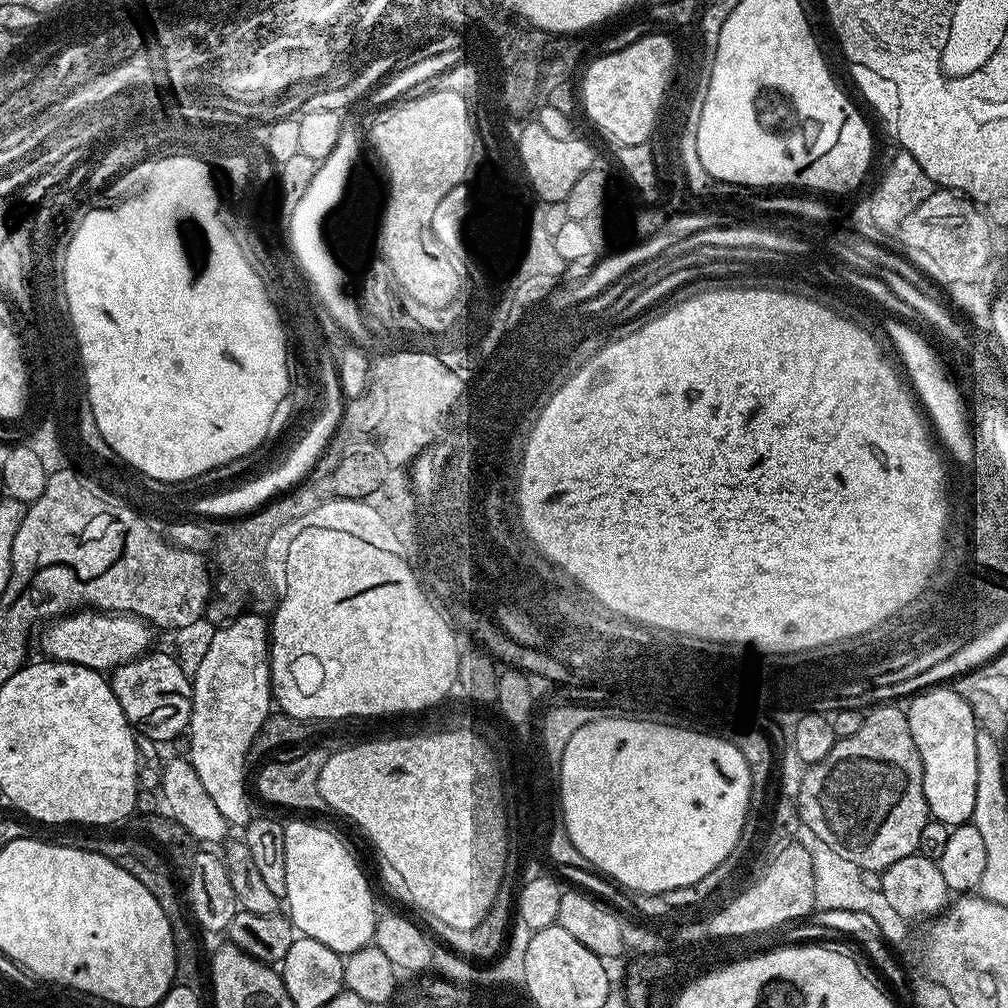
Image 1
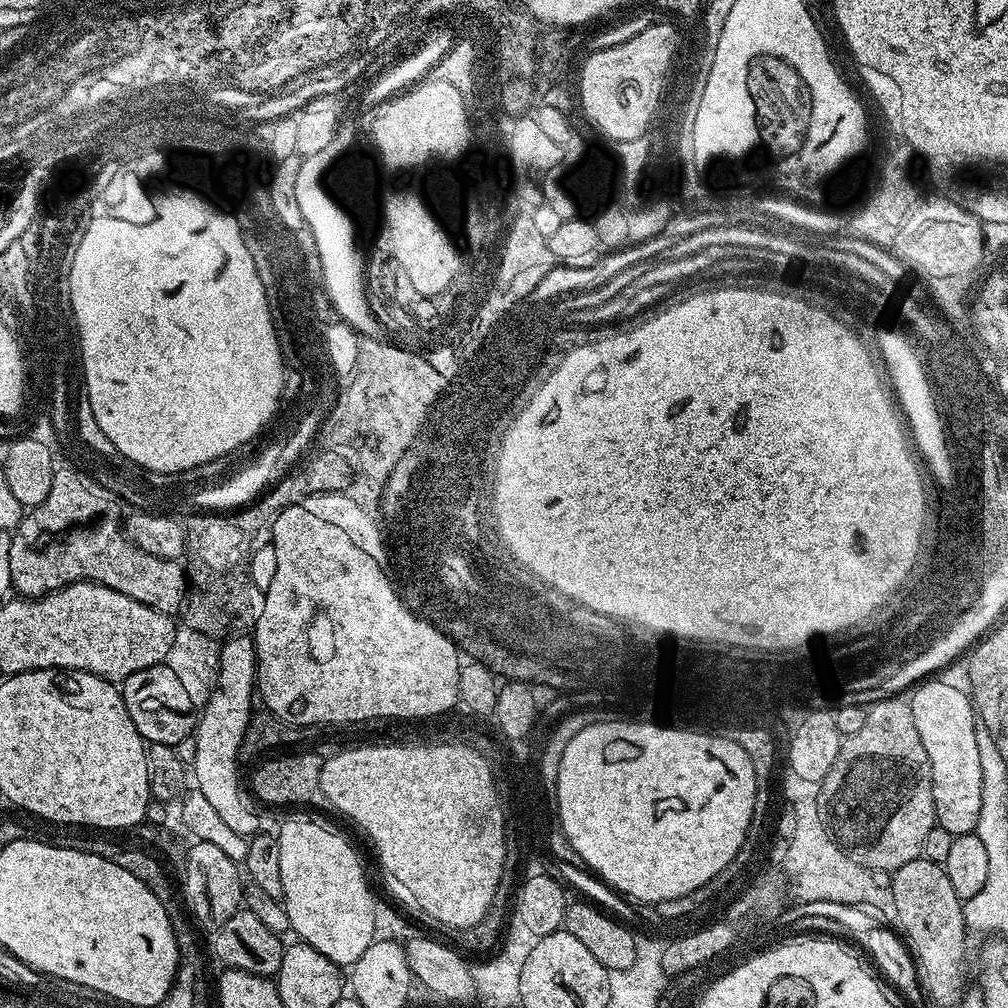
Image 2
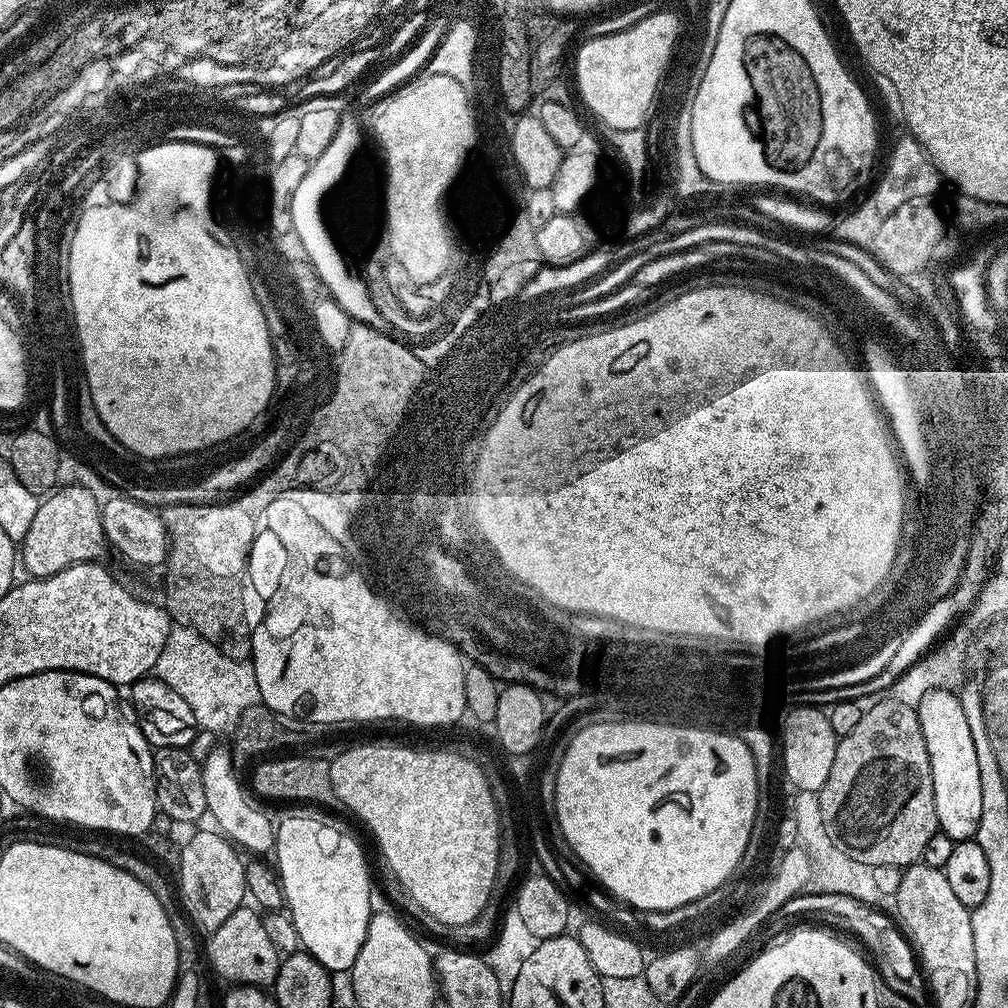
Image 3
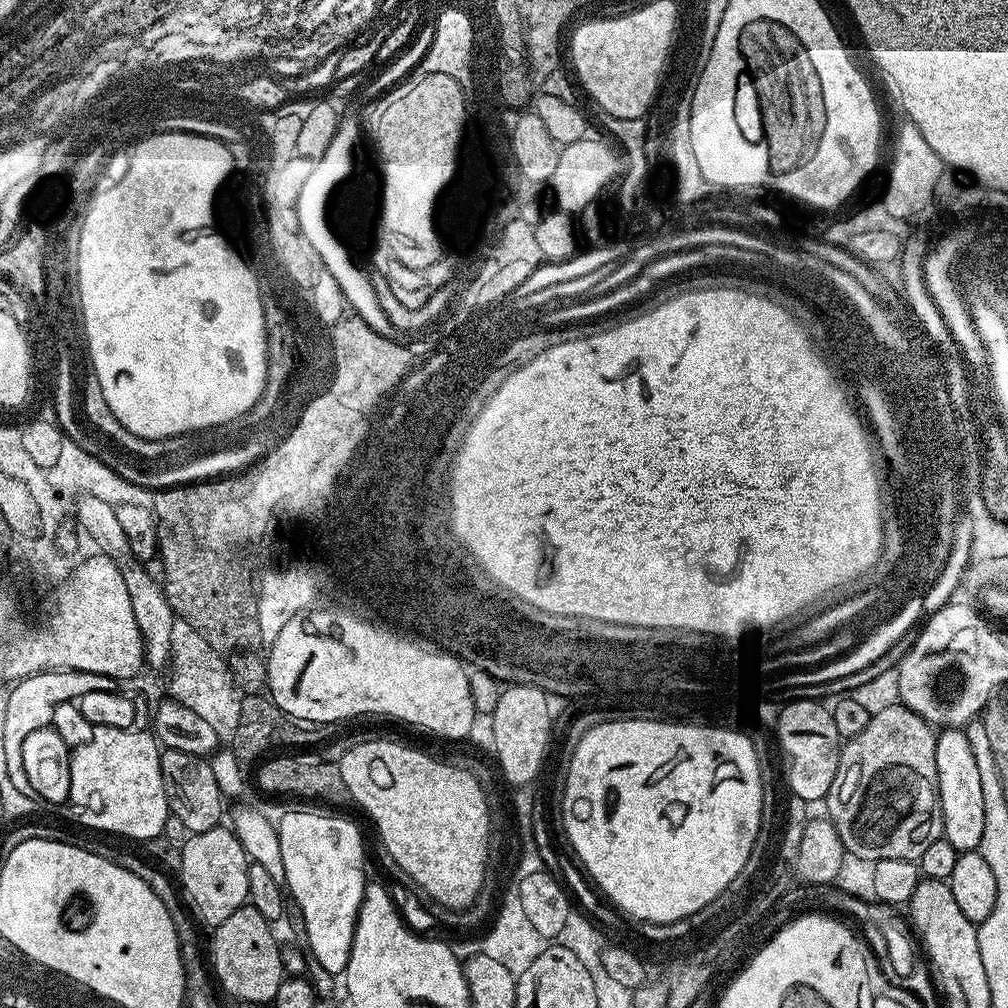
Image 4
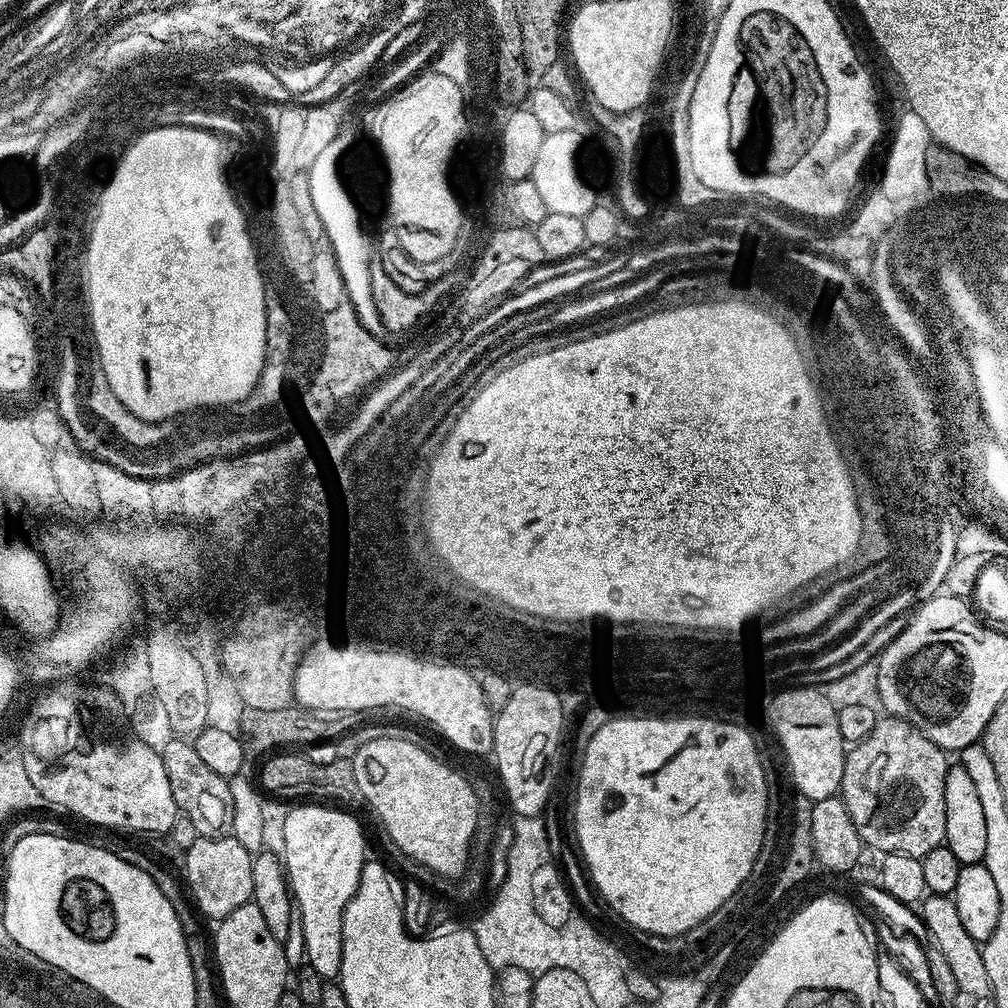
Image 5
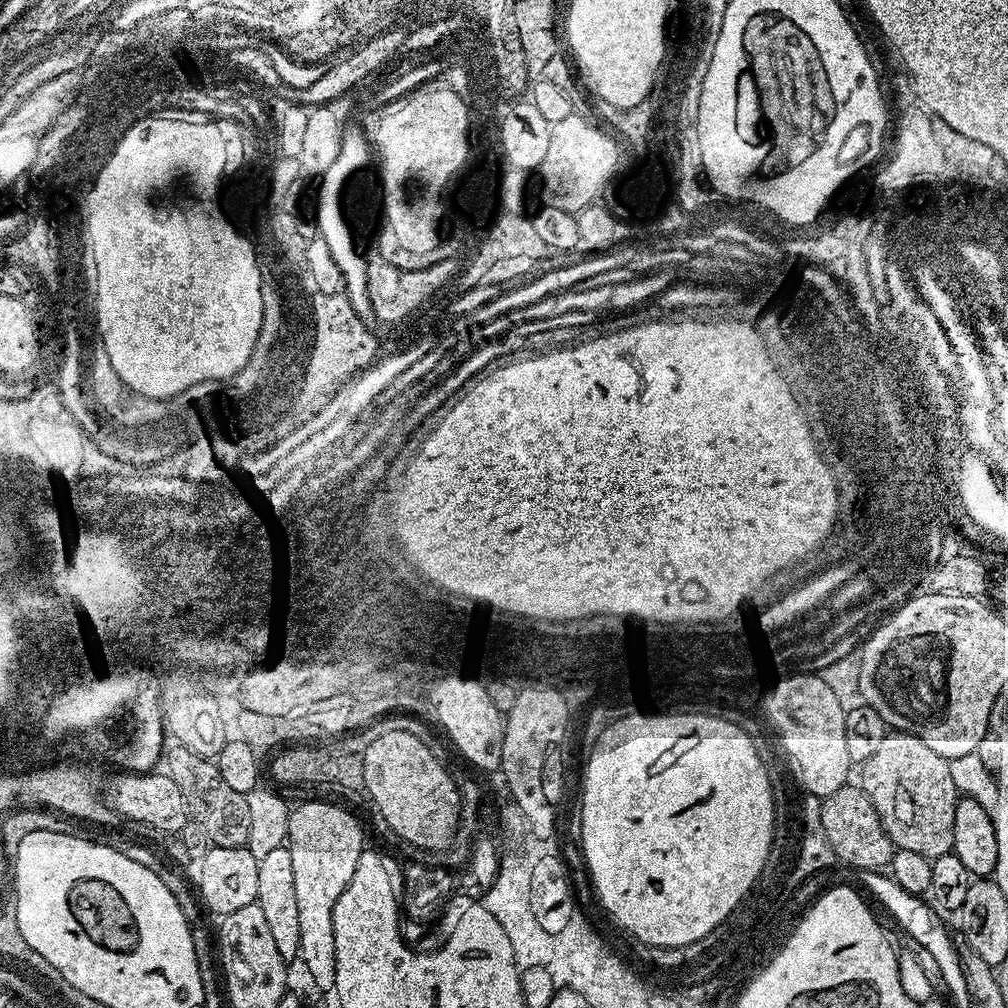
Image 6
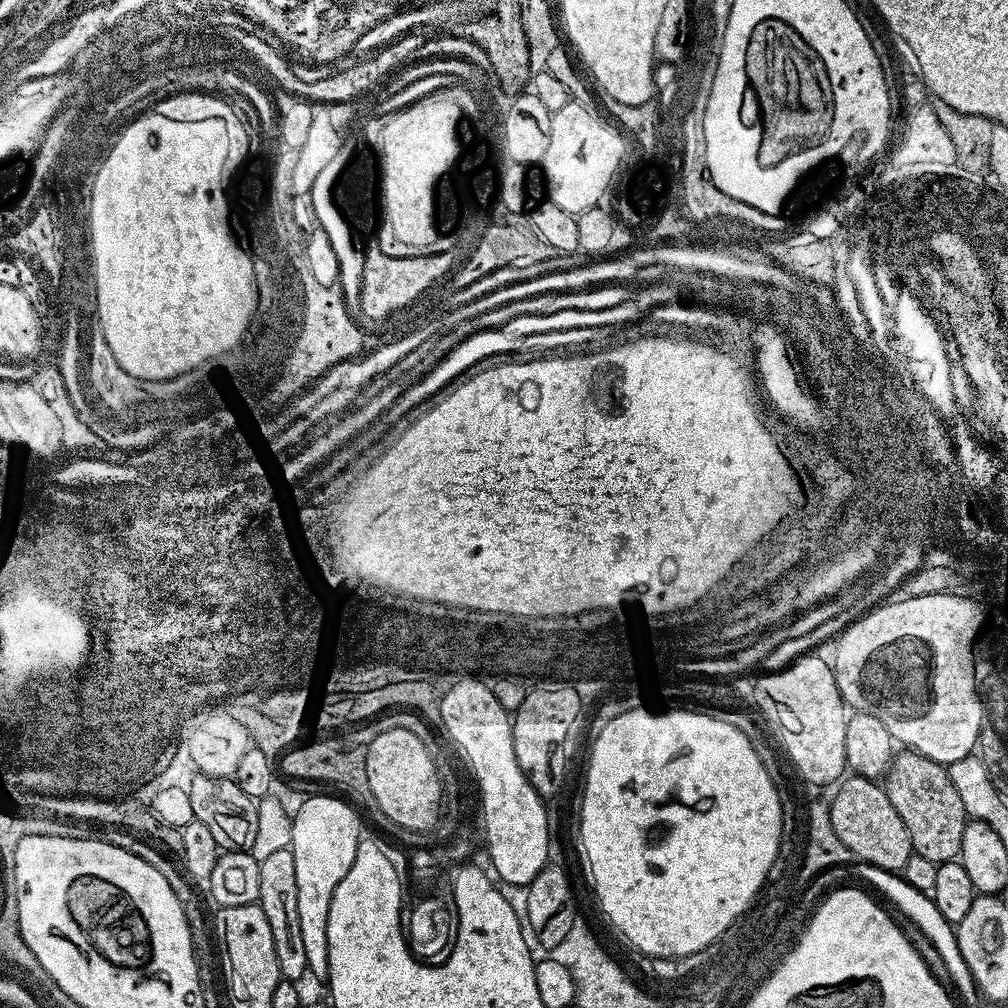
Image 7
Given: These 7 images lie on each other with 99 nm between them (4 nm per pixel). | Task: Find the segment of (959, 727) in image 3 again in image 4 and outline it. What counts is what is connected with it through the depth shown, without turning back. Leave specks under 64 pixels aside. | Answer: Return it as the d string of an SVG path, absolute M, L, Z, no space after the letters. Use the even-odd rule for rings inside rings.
M944 728L937 735L936 777L944 819L943 839L948 840L959 853L979 849L982 829L986 827L986 810L982 806L982 778L978 774L978 762L974 762L970 750L967 731Z

